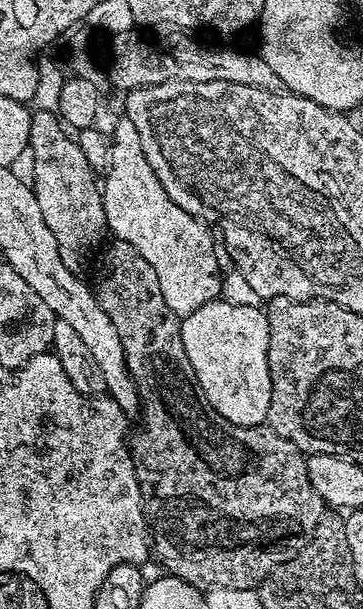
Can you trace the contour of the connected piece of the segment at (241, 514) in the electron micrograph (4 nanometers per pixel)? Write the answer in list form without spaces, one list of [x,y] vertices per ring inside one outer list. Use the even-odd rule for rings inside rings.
[[[112,241],[112,246],[102,251],[103,263],[99,266],[99,283],[94,283],[95,298],[105,308],[109,320],[113,320],[113,328],[117,328],[117,336],[121,336],[121,348],[125,348],[125,364],[133,376],[133,384],[137,384],[137,392],[141,403],[141,423],[143,427],[139,430],[139,438],[132,437],[129,442],[131,456],[135,460],[135,475],[139,481],[139,491],[143,501],[143,511],[147,521],[147,532],[149,535],[149,546],[153,551],[153,558],[156,558],[164,566],[166,573],[172,578],[179,578],[182,582],[193,584],[204,592],[209,590],[255,590],[265,576],[267,570],[276,562],[283,561],[295,553],[299,546],[309,544],[313,540],[313,532],[317,532],[317,524],[325,517],[325,503],[321,496],[313,488],[307,471],[308,455],[297,448],[289,440],[285,440],[277,431],[272,430],[270,425],[242,426],[225,420],[209,404],[201,384],[197,380],[197,372],[193,372],[193,364],[189,364],[189,356],[185,356],[185,344],[181,340],[181,328],[183,323],[180,315],[175,314],[165,304],[165,296],[161,296],[161,280],[157,280],[157,272],[153,272],[153,264],[133,248],[133,244]]]

